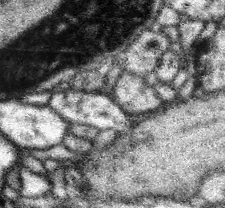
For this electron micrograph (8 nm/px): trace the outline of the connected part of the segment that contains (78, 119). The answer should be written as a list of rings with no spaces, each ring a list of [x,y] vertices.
[[[105,89],[97,92],[52,92],[47,105],[70,123],[90,125],[99,130],[114,129],[119,134],[131,126],[128,113],[123,111]]]

